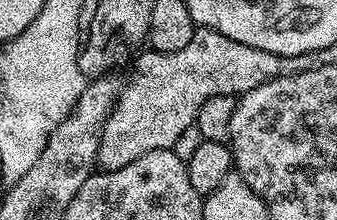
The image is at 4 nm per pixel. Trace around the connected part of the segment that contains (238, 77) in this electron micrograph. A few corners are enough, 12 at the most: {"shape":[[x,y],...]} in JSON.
{"shape":[[202,27],[146,52],[99,131],[100,170],[174,149],[213,95],[309,71]]}

